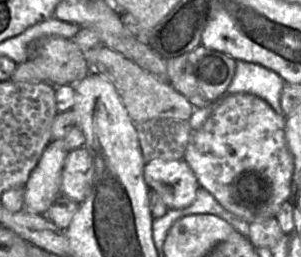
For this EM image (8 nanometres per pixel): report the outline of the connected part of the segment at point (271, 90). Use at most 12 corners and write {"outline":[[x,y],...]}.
{"outline":[[237,60],[224,96],[252,94],[275,112],[284,84],[276,72]]}

